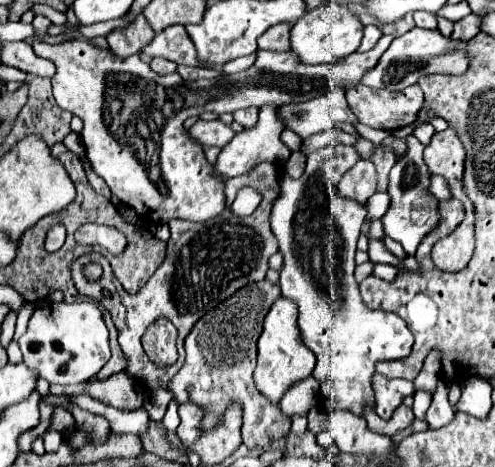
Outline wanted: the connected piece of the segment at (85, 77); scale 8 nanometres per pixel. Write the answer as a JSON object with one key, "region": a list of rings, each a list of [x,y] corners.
{"region":[[[383,35],[377,45],[367,53],[351,53],[337,63],[323,63],[323,65],[307,65],[303,63],[295,51],[257,51],[257,61],[251,69],[235,73],[235,75],[223,75],[217,79],[207,81],[195,81],[185,83],[179,73],[171,75],[159,75],[155,73],[149,63],[145,63],[139,55],[131,57],[117,57],[109,49],[95,47],[91,41],[72,40],[63,45],[47,45],[41,41],[33,43],[33,51],[37,57],[49,59],[55,63],[57,73],[51,79],[53,83],[53,95],[61,109],[77,115],[85,127],[81,133],[81,139],[87,149],[87,159],[91,161],[93,171],[109,185],[111,193],[121,199],[127,207],[131,207],[137,215],[143,215],[147,221],[155,223],[167,223],[171,219],[189,219],[189,221],[209,221],[225,209],[225,195],[223,187],[225,181],[221,177],[213,177],[213,165],[205,159],[205,153],[201,145],[193,139],[189,139],[189,133],[185,131],[183,123],[185,119],[193,115],[201,115],[203,111],[213,111],[217,115],[221,113],[233,113],[243,107],[261,107],[265,103],[271,105],[285,105],[285,103],[303,103],[313,97],[319,97],[327,93],[333,85],[353,85],[361,81],[361,73],[365,69],[373,69],[377,65],[381,53],[391,45],[393,37]]]}

